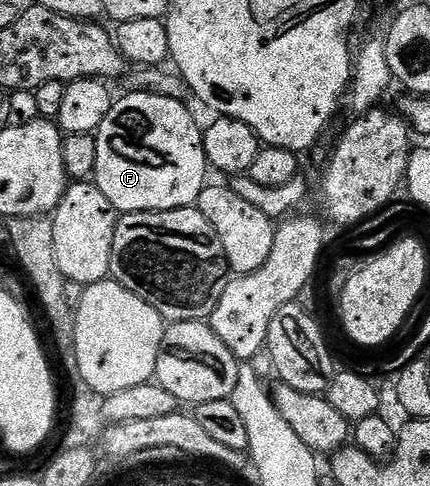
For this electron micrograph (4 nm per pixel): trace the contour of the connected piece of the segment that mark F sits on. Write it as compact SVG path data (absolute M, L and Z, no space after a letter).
M150 93L121 95L114 100L111 111L107 111L107 119L103 119L95 134L97 150L93 177L99 191L103 191L107 199L111 199L118 214L158 213L196 206L199 195L207 184L205 176L211 173L211 166L205 158L202 126L197 126L197 121L187 106L185 101Z

